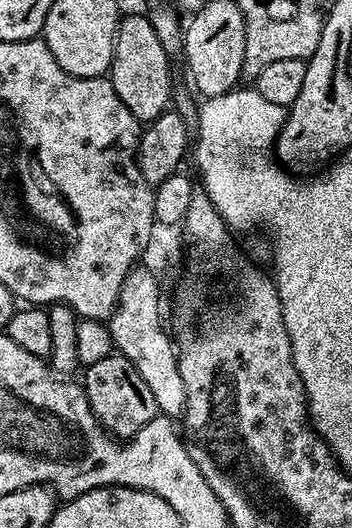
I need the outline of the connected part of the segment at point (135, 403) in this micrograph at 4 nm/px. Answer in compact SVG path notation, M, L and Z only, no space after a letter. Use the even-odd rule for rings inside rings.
M113 354L102 358L102 362L87 365L83 371L82 387L90 402L90 410L109 434L117 438L135 438L138 430L158 414L154 394L150 394L146 381L142 374L138 374L138 366L134 366L132 360Z

